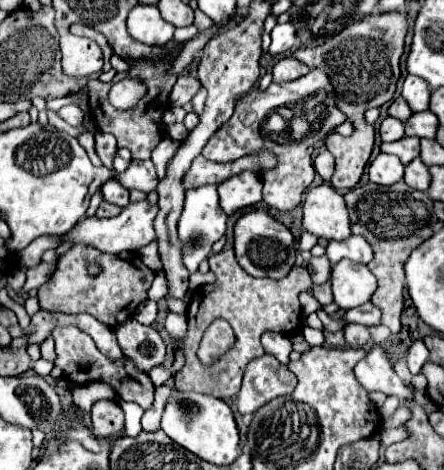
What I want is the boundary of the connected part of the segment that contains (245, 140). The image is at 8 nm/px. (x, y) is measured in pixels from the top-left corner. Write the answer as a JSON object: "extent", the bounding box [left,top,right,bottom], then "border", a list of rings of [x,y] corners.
{"extent":[202,68,332,162],"border":[[[310,68],[310,72],[306,76],[300,76],[298,80],[290,80],[290,82],[272,82],[268,86],[268,90],[260,92],[258,88],[252,88],[252,92],[244,94],[236,108],[234,108],[234,116],[218,130],[218,134],[214,134],[208,144],[204,146],[202,154],[212,160],[212,162],[232,162],[236,160],[236,152],[254,152],[260,150],[260,144],[264,144],[264,140],[268,140],[262,134],[262,124],[268,120],[268,116],[278,108],[278,106],[290,106],[296,104],[298,100],[302,100],[302,88],[332,88],[330,78],[324,74],[324,70],[320,68]]]}

